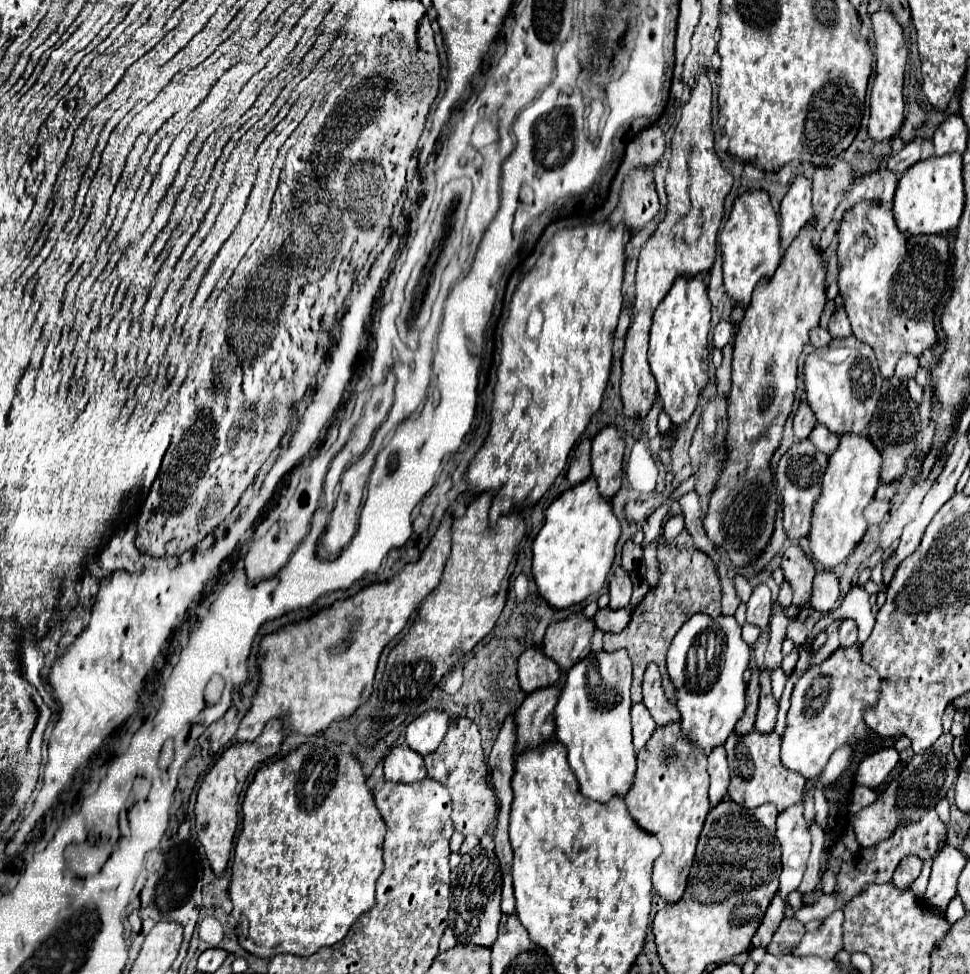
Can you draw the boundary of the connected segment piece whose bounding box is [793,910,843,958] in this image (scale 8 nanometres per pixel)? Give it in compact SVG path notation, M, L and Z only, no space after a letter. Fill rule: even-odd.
M837 910L829 914L821 926L813 934L805 934L801 940L801 946L793 954L797 956L821 956L821 958L835 958L835 954L841 950L841 924L843 924L843 910Z

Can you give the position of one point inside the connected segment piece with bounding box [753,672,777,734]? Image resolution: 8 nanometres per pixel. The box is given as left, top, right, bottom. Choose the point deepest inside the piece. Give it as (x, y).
(765, 722)

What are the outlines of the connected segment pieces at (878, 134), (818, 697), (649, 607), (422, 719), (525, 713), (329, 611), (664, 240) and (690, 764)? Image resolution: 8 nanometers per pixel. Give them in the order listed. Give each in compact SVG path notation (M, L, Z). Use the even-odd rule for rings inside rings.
M879 8L873 16L873 34L875 34L875 66L877 76L871 90L871 118L869 118L869 136L873 140L889 140L899 134L905 118L905 100L903 100L903 78L907 66L907 38L903 26L897 22L889 8Z
M853 644L849 648L837 648L825 662L811 666L795 684L791 694L791 708L787 714L787 730L781 738L781 762L803 774L805 778L817 776L825 764L829 762L829 756L841 748L841 746L855 746L861 740L873 738L873 730L865 722L865 710L869 706L875 706L879 700L879 674L873 666L863 662L859 644Z
M683 530L671 544L665 544L663 538L659 540L659 562L663 568L663 576L661 576L659 584L655 588L651 588L649 594L643 598L643 602L633 610L631 622L629 622L629 626L625 626L625 630L621 630L619 634L607 632L603 636L603 642L605 642L603 648L607 652L619 650L619 648L625 648L629 652L629 658L633 660L633 686L631 686L633 702L641 700L641 682L643 682L645 666L649 662L655 662L655 664L659 664L659 670L661 670L661 676L665 682L665 686L663 686L665 694L675 704L677 694L675 694L673 680L667 674L667 662L665 662L671 640L677 634L677 630L695 612L705 612L713 618L721 616L723 590L721 590L721 578L719 578L717 564L711 560L711 556L707 556L705 552L695 548L687 530Z
M427 710L405 730L405 744L419 754L429 754L439 746L447 732L449 716L443 710Z
M561 670L561 678L557 684L531 692L525 698L525 702L519 706L519 710L515 714L515 718L517 718L515 752L525 750L527 746L537 746L555 736L553 710L557 706L557 698L561 696L563 686L565 686L565 678L567 678L567 672Z
M447 512L421 558L407 564L397 576L371 584L351 598L337 600L299 624L267 634L257 654L261 682L237 730L237 742L255 740L273 718L283 720L285 732L311 736L365 704L373 692L377 660L385 644L405 628L419 602L437 588L449 550L451 514Z
M707 72L697 76L697 84L691 90L689 102L683 106L681 120L671 140L671 164L667 172L667 212L659 222L653 236L641 248L637 266L637 296L633 304L633 320L625 338L621 396L625 416L647 416L651 410L657 384L647 360L649 330L653 322L653 310L665 296L665 290L677 276L695 276L707 272L715 260L717 234L723 220L723 202L733 186L733 174L723 166L715 152L715 138L711 130L711 82Z
M671 722L669 726L657 728L653 732L653 738L637 752L637 772L635 772L633 786L625 794L625 804L631 812L631 816L635 818L635 822L641 824L643 830L653 832L661 842L663 852L655 860L655 866L653 866L653 890L667 902L677 902L677 898L681 898L681 894L687 886L687 876L689 876L689 868L691 868L691 862L695 856L697 838L701 834L705 816L711 808L707 788L709 788L707 756L705 756L705 752L697 750L693 744L689 744L683 738L679 722Z

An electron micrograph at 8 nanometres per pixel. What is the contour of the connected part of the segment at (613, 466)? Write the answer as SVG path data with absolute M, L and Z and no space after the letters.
M605 426L593 438L591 450L591 464L593 476L597 478L599 492L607 498L615 496L621 488L623 478L623 454L625 454L625 440L617 426Z

